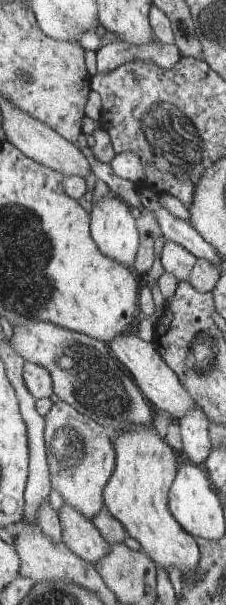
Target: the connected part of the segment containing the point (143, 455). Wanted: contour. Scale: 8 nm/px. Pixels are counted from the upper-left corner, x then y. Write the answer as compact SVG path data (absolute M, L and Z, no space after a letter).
M152 424L137 425L136 429L126 428L123 433L112 435L116 450L116 469L104 490L108 509L123 523L129 535L139 541L141 548L157 563L157 568L176 566L181 572L182 580L194 578L201 558L199 539L185 530L170 509L170 493L181 466L177 460L180 452L176 451L165 437L161 438Z

